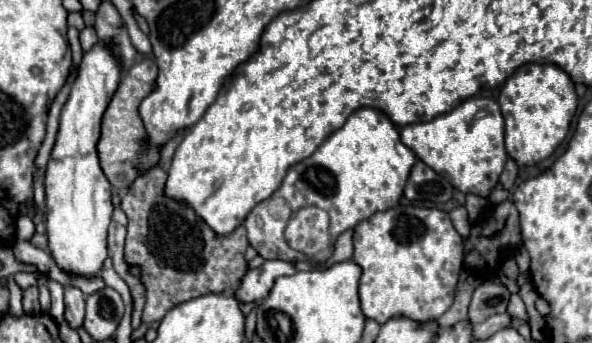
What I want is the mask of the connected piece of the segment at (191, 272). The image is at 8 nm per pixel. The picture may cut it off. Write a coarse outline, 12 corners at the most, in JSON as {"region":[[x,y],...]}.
{"region":[[165,169],[121,197],[143,323],[229,293],[247,271],[239,225],[219,239],[163,195]]}

